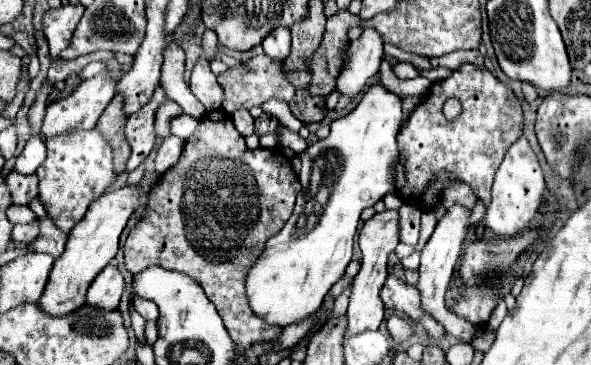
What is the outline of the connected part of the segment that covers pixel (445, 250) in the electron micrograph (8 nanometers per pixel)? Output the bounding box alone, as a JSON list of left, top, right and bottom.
[417,204,483,342]

